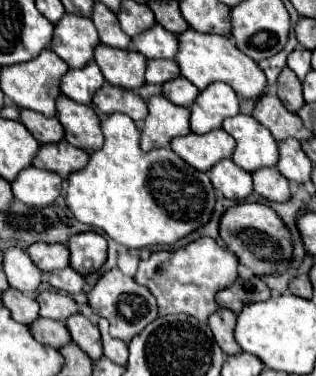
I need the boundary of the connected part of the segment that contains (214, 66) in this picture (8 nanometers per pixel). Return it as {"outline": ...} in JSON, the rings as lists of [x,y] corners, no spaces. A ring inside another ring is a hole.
{"outline":[[[188,27],[184,33],[180,33],[176,37],[178,37],[178,45],[180,45],[178,53],[176,53],[176,63],[180,65],[180,73],[188,81],[192,81],[200,91],[206,89],[214,81],[224,81],[242,99],[254,99],[254,97],[262,95],[262,91],[266,87],[266,77],[264,77],[262,69],[248,55],[240,53],[240,49],[236,49],[228,37],[220,37],[214,33],[198,33],[192,27]]]}

